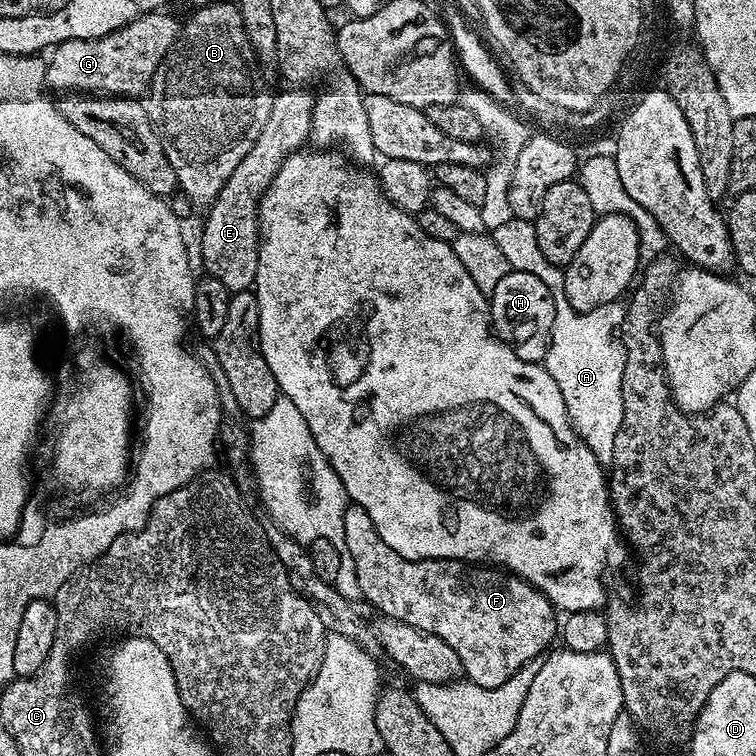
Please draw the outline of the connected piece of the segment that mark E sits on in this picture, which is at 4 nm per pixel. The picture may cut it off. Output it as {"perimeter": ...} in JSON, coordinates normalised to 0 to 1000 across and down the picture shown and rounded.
{"perimeter":[[[381,114],[377,122],[368,123],[361,132],[358,128],[347,177],[341,177],[336,193],[331,193],[331,204],[315,214],[310,230],[304,230],[299,246],[294,246],[288,262],[274,276],[271,286],[275,287],[265,307],[269,358],[288,368],[288,373],[294,373],[294,378],[299,378],[306,388],[327,386],[339,374],[344,329],[344,265],[381,205],[409,189],[418,127],[407,123],[407,119],[402,114]]]}

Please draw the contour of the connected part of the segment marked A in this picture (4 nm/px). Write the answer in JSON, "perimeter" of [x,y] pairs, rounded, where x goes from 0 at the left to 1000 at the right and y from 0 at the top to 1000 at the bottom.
{"perimeter":[[[679,288],[671,295],[665,295],[659,303],[648,307],[651,317],[659,320],[659,331],[664,331],[664,337],[669,341],[673,356],[679,360],[694,360],[706,362],[722,373],[728,389],[733,394],[733,431],[730,433],[730,446],[722,474],[717,478],[717,484],[728,495],[730,507],[738,511],[741,529],[749,532],[751,552],[757,560],[755,570],[786,595],[791,611],[800,616],[808,615],[812,606],[812,579],[817,574],[817,563],[823,563],[823,484],[828,484],[828,463],[823,458],[820,438],[825,425],[824,401],[798,402],[779,413],[762,413],[759,405],[749,394],[746,382],[746,361],[742,351],[722,347],[722,340],[717,331],[712,331],[712,310],[709,299],[701,291],[685,291]]]}

